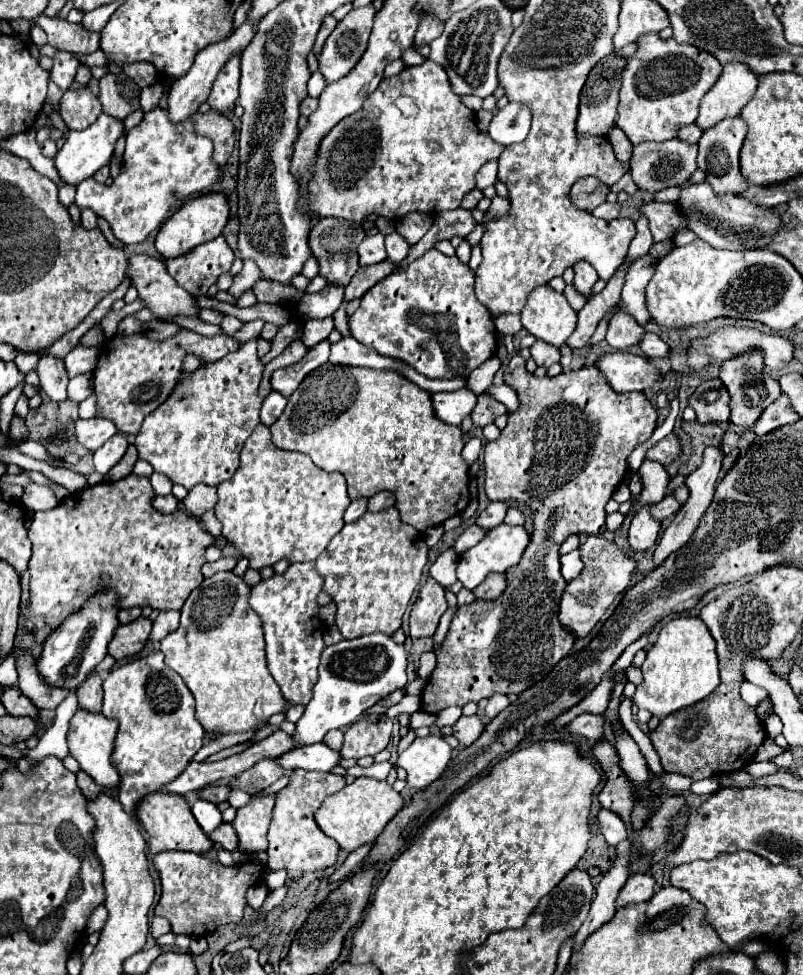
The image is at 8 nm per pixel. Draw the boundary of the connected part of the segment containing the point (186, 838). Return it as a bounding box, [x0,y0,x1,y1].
[135,793,211,853]

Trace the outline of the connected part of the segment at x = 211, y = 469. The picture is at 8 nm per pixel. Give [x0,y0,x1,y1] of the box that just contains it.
[135,339,263,490]

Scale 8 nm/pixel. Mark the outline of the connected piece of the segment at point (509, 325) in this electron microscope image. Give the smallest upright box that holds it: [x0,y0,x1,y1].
[495,315,521,335]

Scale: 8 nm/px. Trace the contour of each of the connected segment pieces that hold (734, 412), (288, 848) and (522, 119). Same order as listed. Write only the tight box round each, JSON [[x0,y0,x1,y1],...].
[[719,353,781,429],[267,771,345,879],[489,101,531,145]]

